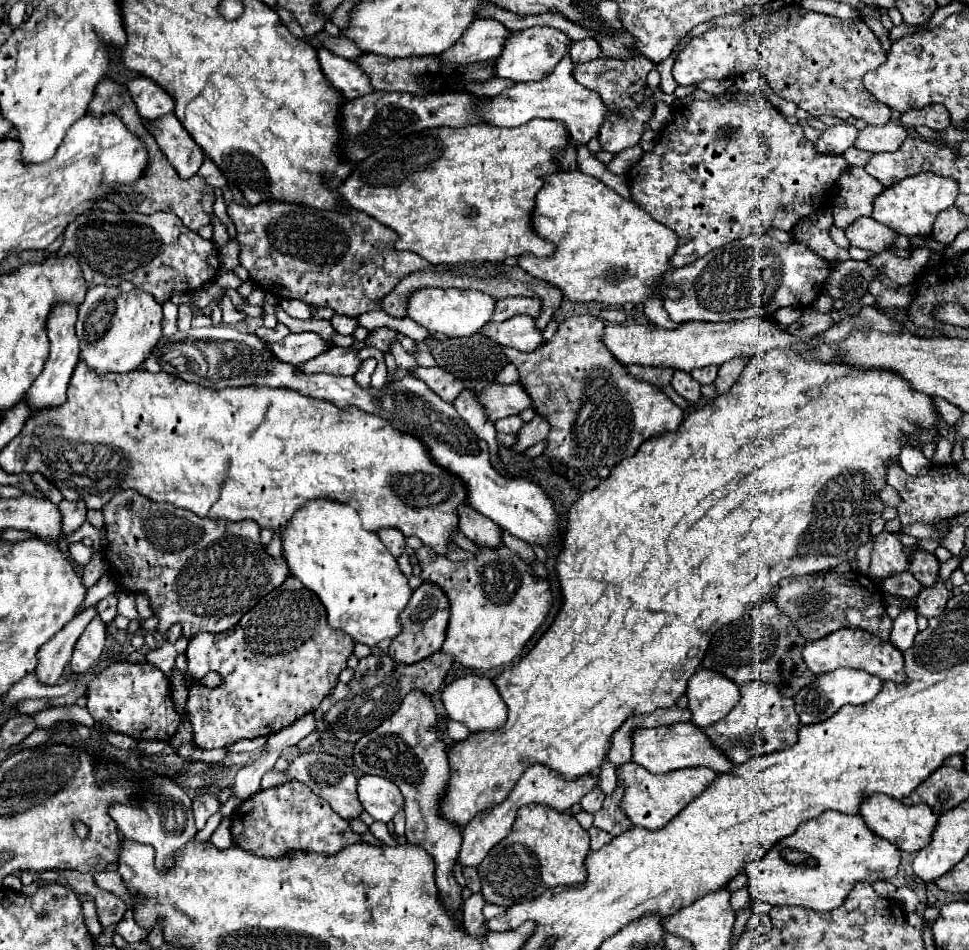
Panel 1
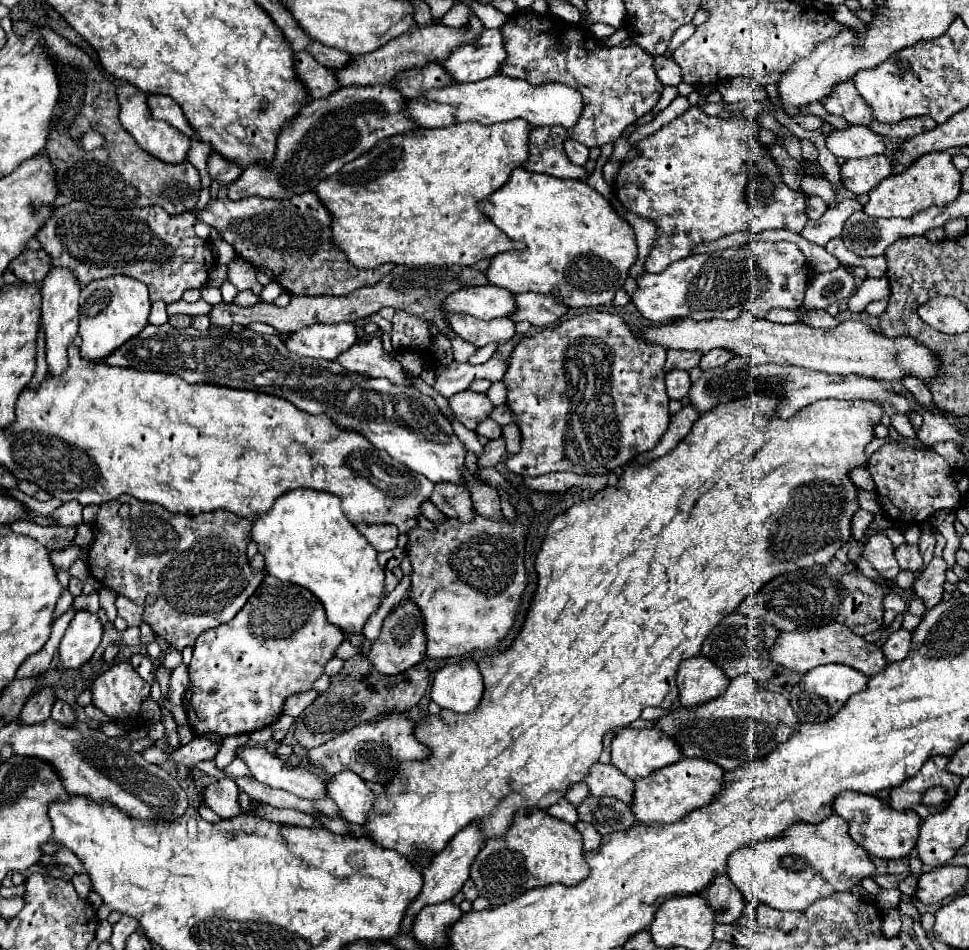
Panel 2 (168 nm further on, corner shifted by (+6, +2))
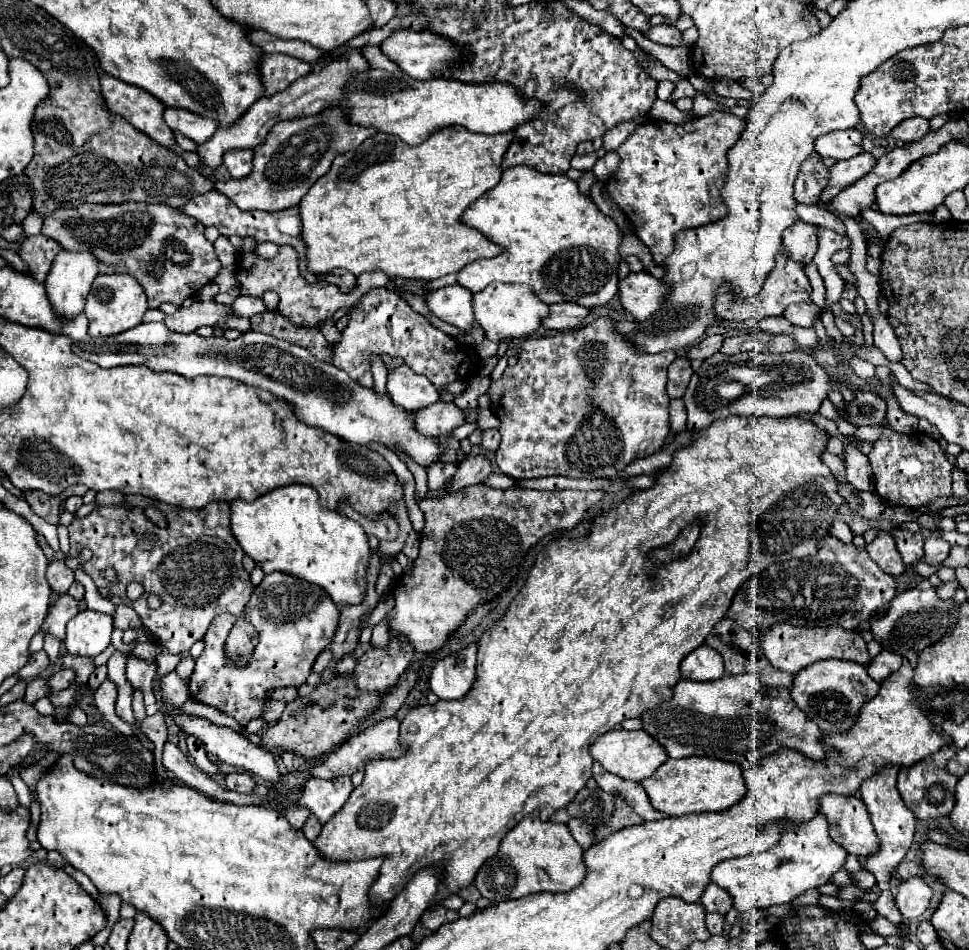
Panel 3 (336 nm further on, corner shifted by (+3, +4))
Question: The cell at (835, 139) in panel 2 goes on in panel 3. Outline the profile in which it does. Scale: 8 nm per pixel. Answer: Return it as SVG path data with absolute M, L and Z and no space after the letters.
M846 128L846 130L834 130L826 134L824 138L818 138L816 152L824 158L836 158L836 160L848 160L852 156L858 156L862 150L864 132L858 128Z

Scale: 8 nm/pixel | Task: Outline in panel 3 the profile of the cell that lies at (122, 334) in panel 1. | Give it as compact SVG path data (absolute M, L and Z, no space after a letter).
M100 274L96 276L94 284L92 284L92 290L88 294L88 300L86 300L86 310L84 314L88 316L90 320L90 326L88 326L88 334L94 336L94 338L108 338L108 336L116 336L120 332L126 332L138 324L142 324L142 318L144 318L144 312L148 310L148 298L146 298L146 292L144 288L136 282L136 278L130 278L126 274Z

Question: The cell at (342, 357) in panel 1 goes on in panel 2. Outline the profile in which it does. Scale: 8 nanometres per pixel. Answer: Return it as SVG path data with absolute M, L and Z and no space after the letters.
M373 336L365 344L351 346L335 362L339 362L349 372L367 374L371 378L387 378L395 386L413 386L409 374L395 360L395 356L383 348L379 336Z

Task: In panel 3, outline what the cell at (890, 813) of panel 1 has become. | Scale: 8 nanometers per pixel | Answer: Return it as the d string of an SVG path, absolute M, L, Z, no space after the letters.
M826 794L820 798L820 812L830 822L830 836L850 854L870 856L878 852L880 840L862 798Z

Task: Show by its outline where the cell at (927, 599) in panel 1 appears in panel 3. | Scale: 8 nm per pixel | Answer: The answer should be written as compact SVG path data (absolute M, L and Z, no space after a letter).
M924 530L924 538L926 538L924 562L926 562L926 564L932 564L932 566L936 566L936 568L940 568L940 566L944 564L944 560L948 558L950 544L944 542L944 540L938 536L938 530L934 530L934 532Z

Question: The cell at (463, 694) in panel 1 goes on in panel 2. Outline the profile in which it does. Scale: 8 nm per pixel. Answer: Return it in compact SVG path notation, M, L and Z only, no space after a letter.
M473 660L447 664L435 672L431 698L447 710L471 712L483 696L483 678Z

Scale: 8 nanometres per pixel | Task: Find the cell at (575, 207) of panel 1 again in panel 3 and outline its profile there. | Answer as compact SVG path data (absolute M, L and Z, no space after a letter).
M530 166L504 170L502 180L462 214L462 222L478 228L492 242L504 248L500 256L472 262L458 272L458 284L470 292L480 292L492 282L520 282L532 286L534 294L538 294L546 304L576 302L586 308L602 306L618 294L618 248L622 244L622 232L618 230L618 224L600 212L594 200L582 194L578 184L564 174L540 174Z

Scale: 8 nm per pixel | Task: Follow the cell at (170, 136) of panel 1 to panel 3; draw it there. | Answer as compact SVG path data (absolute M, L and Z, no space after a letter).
M110 74L102 76L102 94L106 98L106 106L114 114L120 114L122 118L126 118L136 130L144 132L160 146L166 146L166 148L176 146L176 138L172 130L166 126L162 118L162 112L166 106L158 98Z

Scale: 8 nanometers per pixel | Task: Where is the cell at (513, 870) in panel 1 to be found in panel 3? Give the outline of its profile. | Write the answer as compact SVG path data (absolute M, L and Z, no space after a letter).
M534 812L518 822L518 826L514 826L514 830L502 838L498 854L482 864L474 884L480 894L492 902L516 900L532 892L568 892L576 888L586 876L582 854L582 846L574 842L566 824L542 822L538 812Z

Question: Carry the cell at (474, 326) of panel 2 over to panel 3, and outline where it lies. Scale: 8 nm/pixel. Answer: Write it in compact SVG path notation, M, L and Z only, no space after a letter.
M452 284L452 286L444 286L440 290L434 290L426 298L426 302L428 302L428 308L440 320L470 334L472 324L474 324L470 298L472 298L472 292L468 288L462 288L460 284Z

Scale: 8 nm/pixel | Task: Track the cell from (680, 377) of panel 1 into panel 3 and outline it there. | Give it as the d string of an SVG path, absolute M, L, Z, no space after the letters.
M676 358L674 364L668 368L668 396L670 398L682 398L684 390L690 382L692 368L688 358Z

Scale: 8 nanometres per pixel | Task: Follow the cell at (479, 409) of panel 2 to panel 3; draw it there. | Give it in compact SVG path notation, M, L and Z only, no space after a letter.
M438 400L416 412L416 426L426 436L448 436L464 422L466 416L454 402Z

